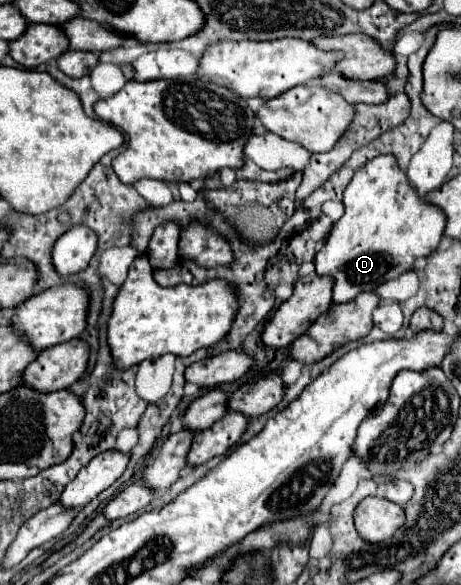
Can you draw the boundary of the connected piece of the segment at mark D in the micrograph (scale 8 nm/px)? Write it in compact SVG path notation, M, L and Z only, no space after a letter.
M377 156L357 170L343 196L345 214L331 228L325 246L315 254L315 272L333 278L333 304L351 302L361 292L371 292L383 282L413 270L417 258L427 258L439 246L445 214L429 206L397 170L393 156Z

